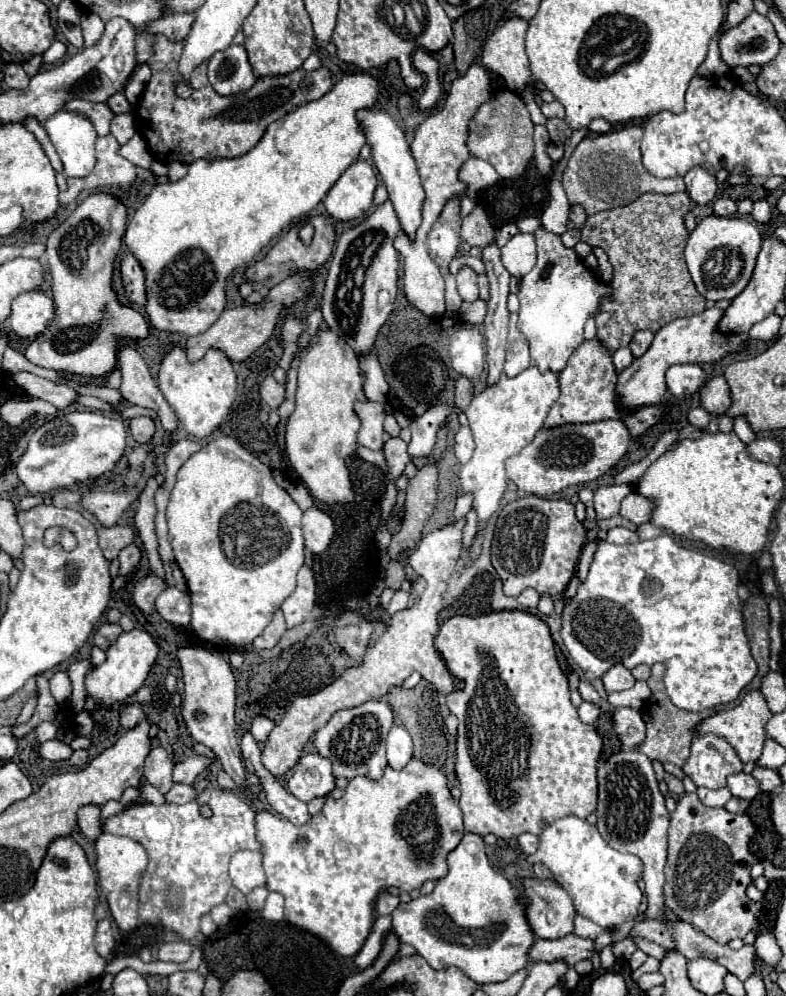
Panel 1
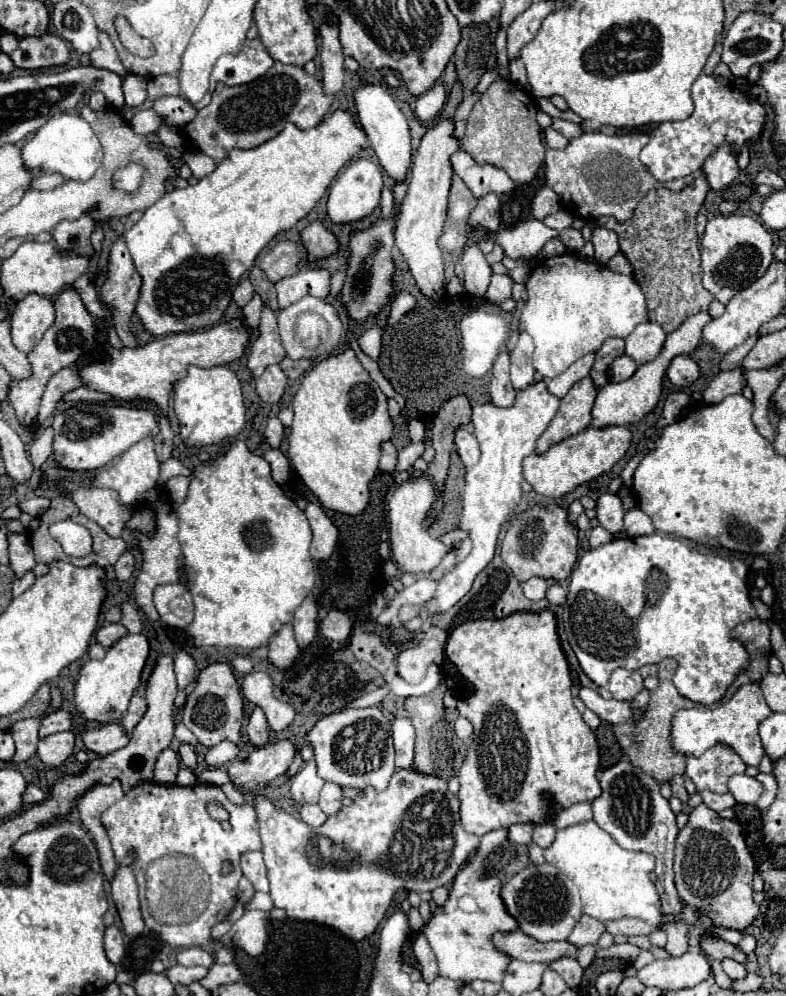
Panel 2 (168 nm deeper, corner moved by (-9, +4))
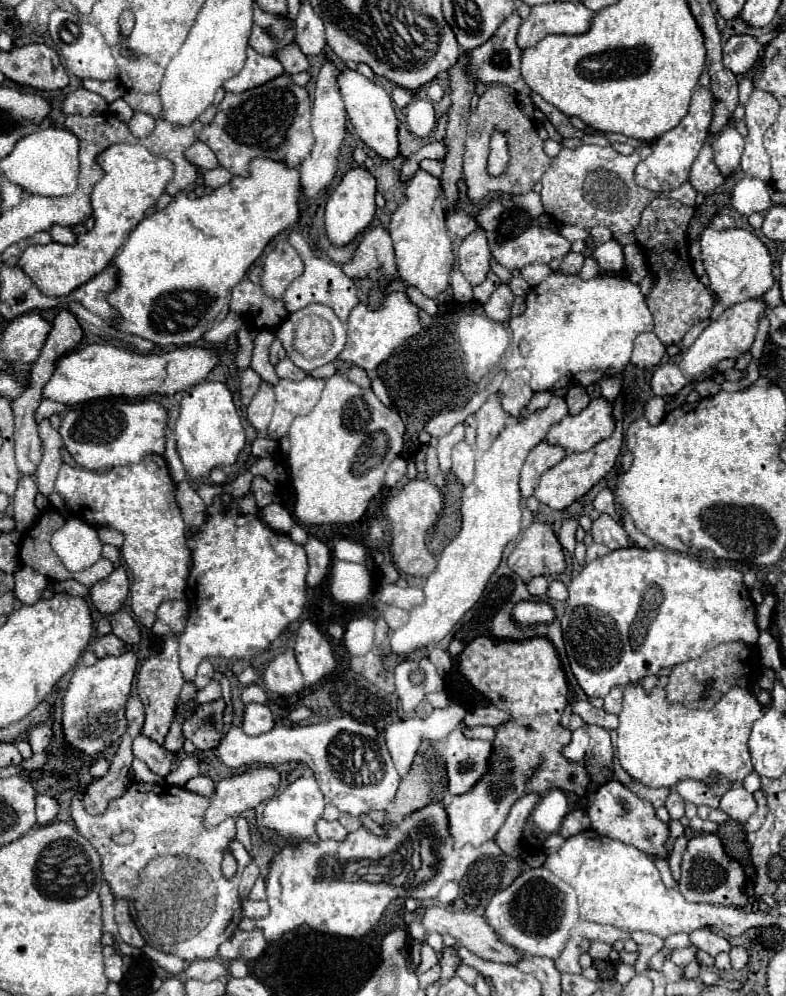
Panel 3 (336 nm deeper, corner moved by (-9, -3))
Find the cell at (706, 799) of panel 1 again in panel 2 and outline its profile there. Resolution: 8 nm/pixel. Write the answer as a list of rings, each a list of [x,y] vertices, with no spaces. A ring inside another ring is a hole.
[[[702,791],[702,801],[710,807],[710,809],[714,809],[714,811],[722,811],[722,809],[726,809],[726,807],[734,807],[736,805],[736,801],[734,801],[734,797],[732,797],[732,793],[714,793],[714,791]]]

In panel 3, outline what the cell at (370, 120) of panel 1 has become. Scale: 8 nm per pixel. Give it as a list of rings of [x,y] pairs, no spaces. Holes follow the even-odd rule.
[[[348,66],[340,68],[336,82],[338,82],[340,96],[344,100],[344,106],[346,106],[348,118],[354,124],[354,130],[362,138],[362,142],[386,160],[390,160],[390,156],[398,156],[398,136],[396,136],[398,120],[396,120],[392,98],[388,96],[388,92],[382,86],[368,80],[366,76],[362,76],[358,70],[352,70]]]

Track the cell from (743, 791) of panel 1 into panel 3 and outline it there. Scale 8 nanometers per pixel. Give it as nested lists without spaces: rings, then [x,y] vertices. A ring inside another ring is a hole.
[[[736,788],[736,790],[728,790],[722,796],[720,810],[726,812],[732,820],[744,824],[754,814],[756,802],[754,802],[754,796],[750,792],[746,792],[744,788]]]

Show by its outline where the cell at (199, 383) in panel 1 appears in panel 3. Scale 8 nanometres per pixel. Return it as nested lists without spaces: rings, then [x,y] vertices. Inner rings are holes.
[[[200,382],[180,402],[180,416],[174,426],[176,450],[190,478],[204,478],[218,466],[236,462],[246,437],[232,394],[222,382]]]

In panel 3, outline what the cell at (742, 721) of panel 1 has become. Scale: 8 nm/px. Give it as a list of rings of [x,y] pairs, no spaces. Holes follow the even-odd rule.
[[[632,682],[624,688],[624,704],[622,712],[618,714],[620,726],[610,732],[610,744],[614,749],[614,758],[620,766],[630,774],[630,778],[636,784],[648,786],[648,788],[672,788],[682,780],[700,780],[704,784],[730,784],[736,780],[744,780],[752,772],[750,764],[750,752],[746,752],[746,740],[750,736],[752,724],[762,718],[764,708],[760,702],[740,686],[732,686],[710,710],[688,710],[682,704],[674,702],[670,704],[666,698],[666,690],[660,686],[654,686],[650,692],[646,692],[638,682]],[[712,772],[716,772],[716,780],[712,780]]]

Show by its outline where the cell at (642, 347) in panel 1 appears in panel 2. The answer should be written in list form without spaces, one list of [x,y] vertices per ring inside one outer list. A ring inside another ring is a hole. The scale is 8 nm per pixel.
[[[642,323],[626,337],[626,355],[630,355],[638,365],[648,363],[660,353],[664,339],[666,333],[658,323]]]

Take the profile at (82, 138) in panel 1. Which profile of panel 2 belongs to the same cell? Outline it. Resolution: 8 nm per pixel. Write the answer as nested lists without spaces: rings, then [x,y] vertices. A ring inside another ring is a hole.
[[[60,113],[58,117],[50,117],[46,125],[36,131],[36,137],[22,145],[22,159],[32,171],[56,171],[66,179],[86,181],[96,173],[98,165],[102,165],[102,145],[88,121],[74,113]]]

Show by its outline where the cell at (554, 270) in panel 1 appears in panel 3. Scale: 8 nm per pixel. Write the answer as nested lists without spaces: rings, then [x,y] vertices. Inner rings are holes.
[[[554,272],[542,284],[534,286],[526,298],[526,310],[508,322],[514,340],[526,338],[530,344],[530,356],[526,358],[526,368],[530,370],[530,388],[534,392],[550,390],[562,376],[576,376],[588,370],[604,370],[606,374],[622,372],[628,364],[634,348],[634,338],[644,332],[652,332],[652,314],[640,294],[638,284],[622,276],[600,274],[592,280],[582,280],[578,274]]]

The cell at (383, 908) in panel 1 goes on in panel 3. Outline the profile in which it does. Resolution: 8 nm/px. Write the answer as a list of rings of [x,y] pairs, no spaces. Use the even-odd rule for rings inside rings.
[[[424,944],[424,946],[422,946],[422,960],[420,960],[420,966],[416,968],[416,972],[418,972],[418,974],[422,974],[422,972],[430,970],[434,964],[438,964],[436,952],[434,952],[428,944]]]

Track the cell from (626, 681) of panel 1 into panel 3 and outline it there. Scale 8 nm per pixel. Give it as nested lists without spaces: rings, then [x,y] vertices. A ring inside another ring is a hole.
[[[612,688],[604,696],[604,710],[610,714],[618,714],[622,710],[622,688]]]

